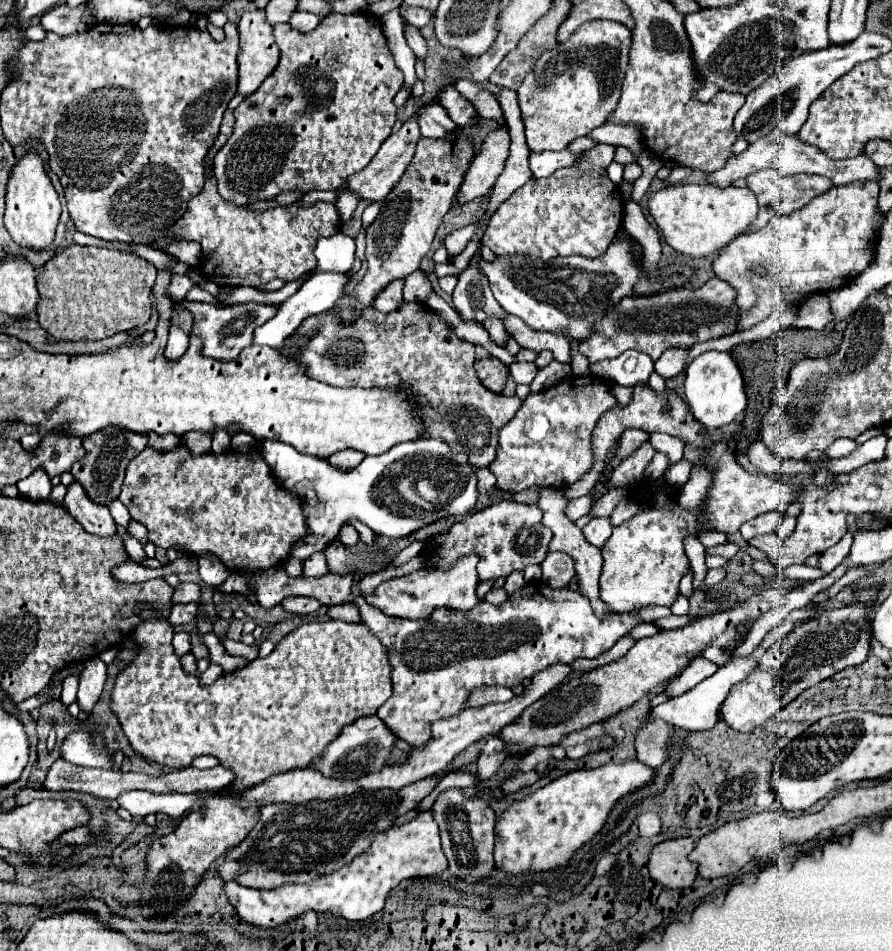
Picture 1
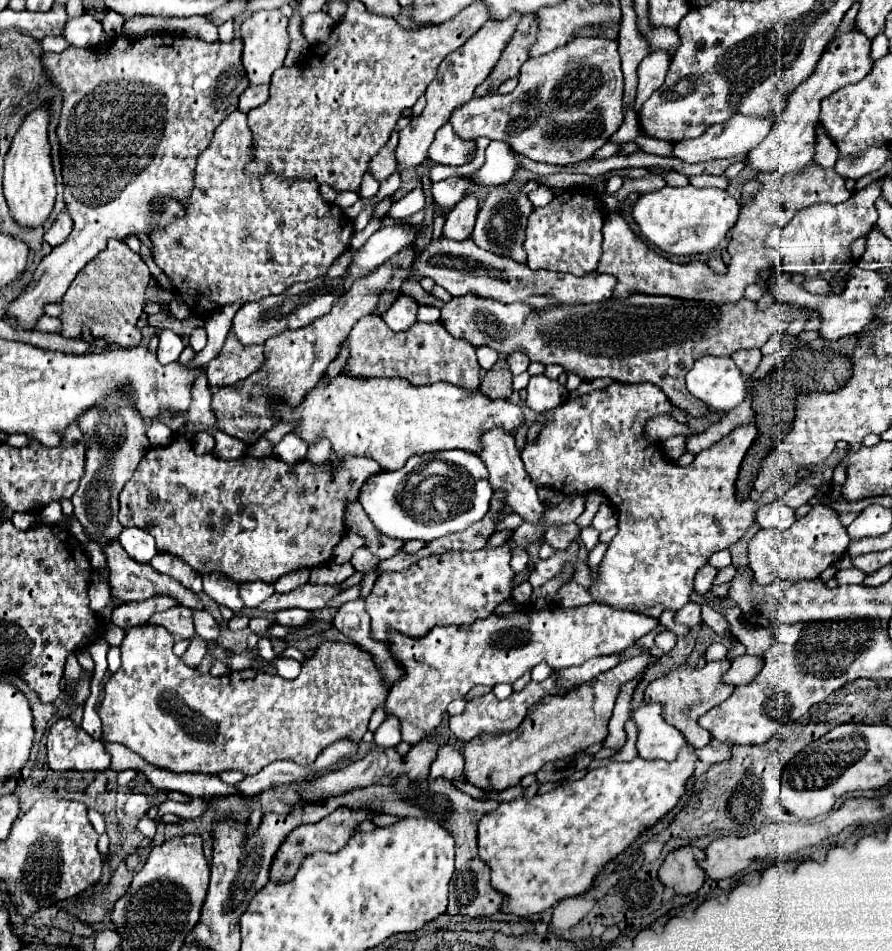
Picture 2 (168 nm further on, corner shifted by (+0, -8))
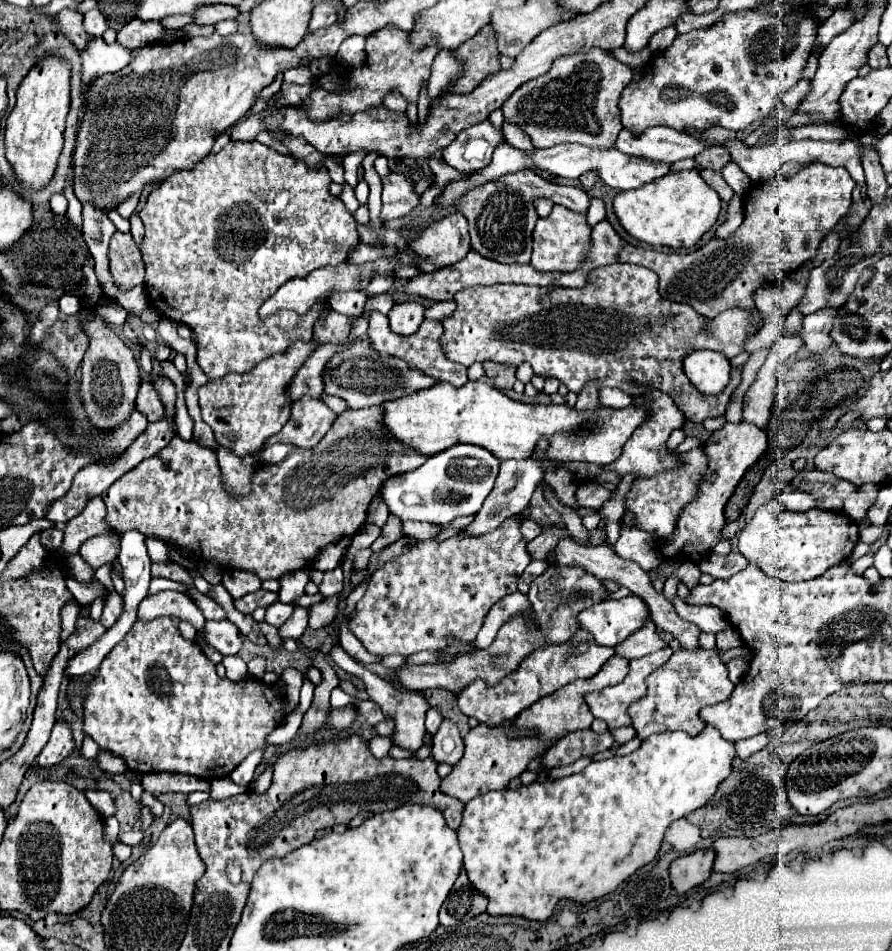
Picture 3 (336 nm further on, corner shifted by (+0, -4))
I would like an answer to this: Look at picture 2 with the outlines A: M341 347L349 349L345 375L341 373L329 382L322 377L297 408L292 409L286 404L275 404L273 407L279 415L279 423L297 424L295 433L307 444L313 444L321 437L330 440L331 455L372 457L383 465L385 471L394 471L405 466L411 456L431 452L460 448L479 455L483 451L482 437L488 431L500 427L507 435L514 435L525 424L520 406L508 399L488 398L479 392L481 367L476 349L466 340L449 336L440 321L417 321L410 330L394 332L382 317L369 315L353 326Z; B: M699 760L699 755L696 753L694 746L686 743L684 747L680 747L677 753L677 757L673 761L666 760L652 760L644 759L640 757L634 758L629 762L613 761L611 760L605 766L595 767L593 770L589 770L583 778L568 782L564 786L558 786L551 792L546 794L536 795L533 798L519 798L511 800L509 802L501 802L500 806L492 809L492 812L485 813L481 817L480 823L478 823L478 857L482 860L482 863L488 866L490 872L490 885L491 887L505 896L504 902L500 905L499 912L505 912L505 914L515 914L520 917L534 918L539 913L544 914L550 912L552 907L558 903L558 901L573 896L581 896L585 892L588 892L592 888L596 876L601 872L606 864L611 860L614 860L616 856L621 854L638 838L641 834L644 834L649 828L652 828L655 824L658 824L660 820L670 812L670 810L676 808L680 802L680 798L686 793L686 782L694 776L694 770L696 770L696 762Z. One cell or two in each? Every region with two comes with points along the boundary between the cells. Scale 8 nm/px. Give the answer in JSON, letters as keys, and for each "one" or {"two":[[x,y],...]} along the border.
{"A":{"two":[[346,374],[359,378],[403,377],[416,385],[449,381],[469,390],[477,389]]},"B":"one"}

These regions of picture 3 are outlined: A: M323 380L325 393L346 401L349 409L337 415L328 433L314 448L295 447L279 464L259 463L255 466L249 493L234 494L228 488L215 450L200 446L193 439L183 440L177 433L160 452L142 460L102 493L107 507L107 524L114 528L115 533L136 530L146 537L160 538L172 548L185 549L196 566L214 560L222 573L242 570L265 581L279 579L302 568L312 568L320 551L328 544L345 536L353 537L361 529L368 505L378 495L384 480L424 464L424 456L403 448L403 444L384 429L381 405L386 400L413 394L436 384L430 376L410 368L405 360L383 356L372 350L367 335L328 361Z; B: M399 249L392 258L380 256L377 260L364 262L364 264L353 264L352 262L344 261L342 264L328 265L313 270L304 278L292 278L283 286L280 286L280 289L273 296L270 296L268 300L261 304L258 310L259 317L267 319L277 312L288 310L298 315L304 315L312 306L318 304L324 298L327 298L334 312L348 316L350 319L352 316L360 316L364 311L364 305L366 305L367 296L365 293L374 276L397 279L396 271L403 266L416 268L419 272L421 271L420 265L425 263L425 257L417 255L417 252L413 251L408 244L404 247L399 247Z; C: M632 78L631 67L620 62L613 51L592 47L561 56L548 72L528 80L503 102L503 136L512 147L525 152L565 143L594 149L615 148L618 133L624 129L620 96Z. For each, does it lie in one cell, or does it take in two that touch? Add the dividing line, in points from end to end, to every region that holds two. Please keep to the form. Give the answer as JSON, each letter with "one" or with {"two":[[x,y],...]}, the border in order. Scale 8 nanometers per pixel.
{"A":{"two":[[380,406],[371,405],[362,408],[349,408]]},"B":{"two":[[364,293],[354,289],[338,291],[327,299]]},"C":{"two":[[504,121],[516,124],[528,136],[535,147]]}}

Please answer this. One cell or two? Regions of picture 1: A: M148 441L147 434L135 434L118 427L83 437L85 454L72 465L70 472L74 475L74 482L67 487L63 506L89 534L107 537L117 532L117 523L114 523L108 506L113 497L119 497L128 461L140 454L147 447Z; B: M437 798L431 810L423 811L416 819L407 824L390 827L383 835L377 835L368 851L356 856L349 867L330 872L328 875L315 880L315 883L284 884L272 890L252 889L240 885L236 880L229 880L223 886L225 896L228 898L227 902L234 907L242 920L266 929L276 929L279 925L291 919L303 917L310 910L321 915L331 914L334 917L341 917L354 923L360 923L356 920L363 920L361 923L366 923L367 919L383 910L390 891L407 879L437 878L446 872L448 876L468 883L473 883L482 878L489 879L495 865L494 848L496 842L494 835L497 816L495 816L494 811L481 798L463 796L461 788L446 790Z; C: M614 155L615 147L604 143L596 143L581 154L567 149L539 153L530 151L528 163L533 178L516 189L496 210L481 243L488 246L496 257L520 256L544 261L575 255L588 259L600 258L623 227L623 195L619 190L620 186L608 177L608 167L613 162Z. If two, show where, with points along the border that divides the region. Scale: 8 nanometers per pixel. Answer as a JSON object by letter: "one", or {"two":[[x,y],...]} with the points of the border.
{"A":{"two":[[74,479],[90,498],[107,506]]},"B":{"two":[[431,810],[437,823],[441,850],[447,860],[447,871]]},"C":{"two":[[580,154],[570,164],[559,167],[550,175],[533,178]]}}

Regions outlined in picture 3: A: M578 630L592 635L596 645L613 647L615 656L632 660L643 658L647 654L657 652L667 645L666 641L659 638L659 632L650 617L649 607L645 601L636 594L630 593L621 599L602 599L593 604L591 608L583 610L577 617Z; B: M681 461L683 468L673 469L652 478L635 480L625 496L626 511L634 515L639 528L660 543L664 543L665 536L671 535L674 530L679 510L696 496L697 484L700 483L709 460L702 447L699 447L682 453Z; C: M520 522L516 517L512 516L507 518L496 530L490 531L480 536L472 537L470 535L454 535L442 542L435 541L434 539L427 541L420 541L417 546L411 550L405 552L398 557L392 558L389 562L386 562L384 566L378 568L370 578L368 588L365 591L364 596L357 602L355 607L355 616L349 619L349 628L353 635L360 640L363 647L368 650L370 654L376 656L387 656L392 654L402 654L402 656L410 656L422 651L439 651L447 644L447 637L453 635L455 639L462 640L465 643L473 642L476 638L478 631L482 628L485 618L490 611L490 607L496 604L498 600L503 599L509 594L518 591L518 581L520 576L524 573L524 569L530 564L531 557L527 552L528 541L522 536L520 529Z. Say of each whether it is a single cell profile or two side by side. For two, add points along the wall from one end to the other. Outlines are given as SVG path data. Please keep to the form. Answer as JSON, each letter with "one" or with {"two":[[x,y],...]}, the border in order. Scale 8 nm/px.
{"A":{"two":[[649,615],[638,629],[613,647]]},"B":"one","C":"one"}

